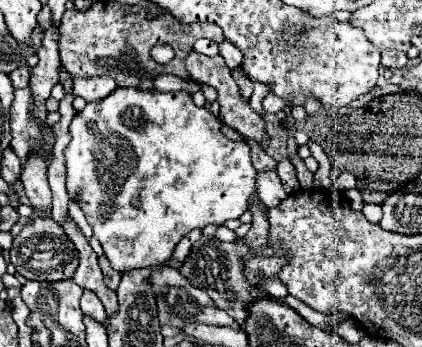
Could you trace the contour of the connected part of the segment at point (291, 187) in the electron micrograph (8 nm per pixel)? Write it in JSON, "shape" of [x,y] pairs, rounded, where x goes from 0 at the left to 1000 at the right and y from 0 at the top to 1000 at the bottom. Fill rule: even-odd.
{"shape":[[[673,458],[659,470],[654,481],[659,504],[664,504],[664,522],[678,545],[678,556],[692,556],[692,550],[706,550],[711,533],[706,533],[706,516],[701,516],[701,493],[697,493],[697,476],[687,470],[687,458]]]}

